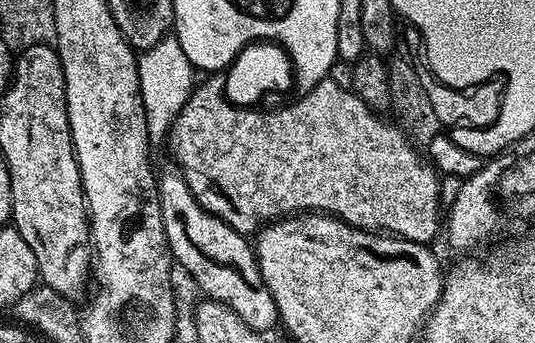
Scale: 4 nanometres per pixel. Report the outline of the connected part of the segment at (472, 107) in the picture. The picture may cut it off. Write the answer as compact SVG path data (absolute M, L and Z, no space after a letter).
M408 23L403 28L402 39L408 44L416 57L418 77L422 77L422 85L426 85L426 94L430 96L430 105L434 105L434 113L438 113L441 125L453 127L489 127L490 124L502 113L506 102L505 89L510 85L510 75L504 67L496 67L496 71L488 71L484 79L476 83L452 83L440 80L440 71L432 67L432 54L430 45L424 35L424 27Z

